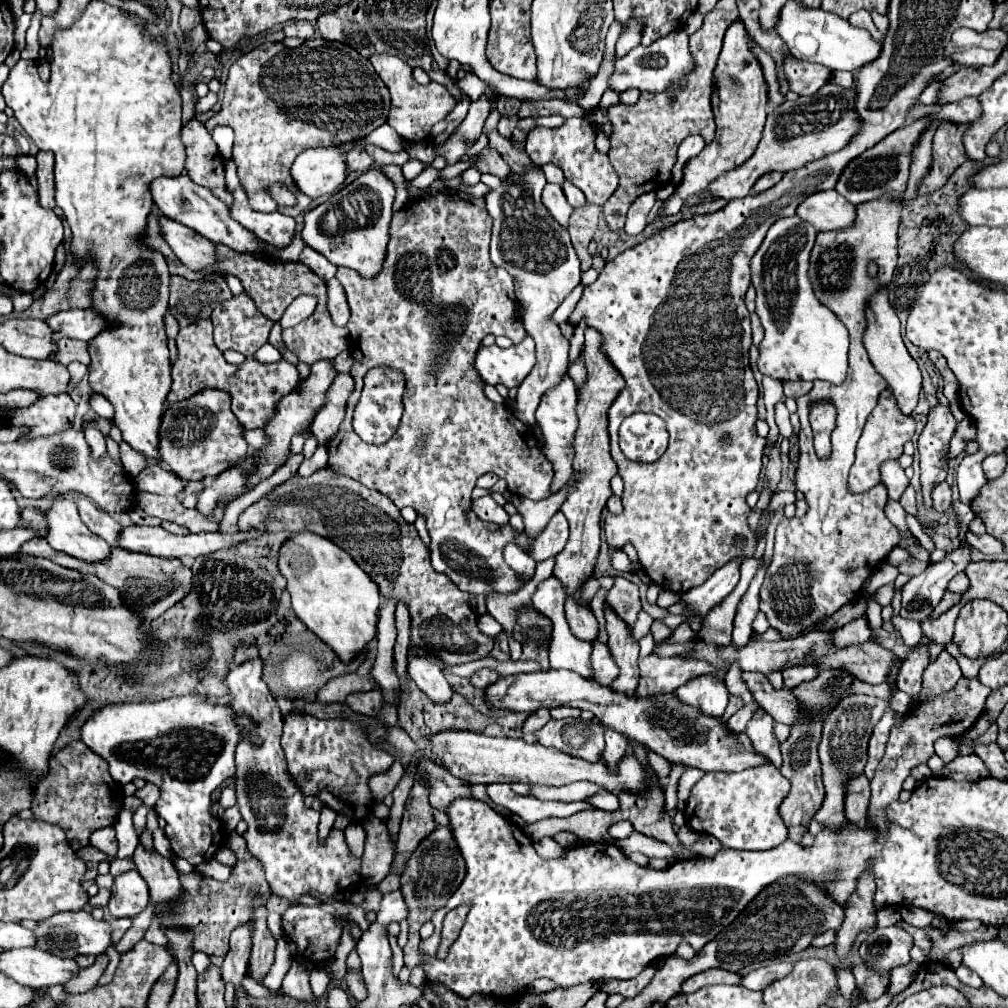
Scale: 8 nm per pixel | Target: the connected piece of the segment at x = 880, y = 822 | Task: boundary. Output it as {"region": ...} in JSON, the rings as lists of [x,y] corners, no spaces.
{"region":[[[961,678],[957,686],[951,692],[945,692],[937,698],[931,698],[927,704],[911,708],[907,720],[903,724],[897,724],[891,728],[887,746],[885,746],[885,756],[879,762],[879,768],[875,772],[875,778],[871,780],[871,804],[867,812],[867,822],[871,828],[875,828],[879,834],[887,834],[887,806],[899,798],[901,784],[909,776],[909,770],[913,766],[919,766],[927,762],[933,750],[933,742],[941,736],[961,736],[967,732],[977,718],[981,716],[985,708],[985,700],[991,694],[987,686],[983,686],[977,678]]]}

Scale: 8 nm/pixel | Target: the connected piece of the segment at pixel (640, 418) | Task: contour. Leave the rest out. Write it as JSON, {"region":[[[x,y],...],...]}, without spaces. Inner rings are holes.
{"region":[[[631,414],[619,428],[619,446],[629,460],[655,462],[667,450],[665,422],[655,414]]]}

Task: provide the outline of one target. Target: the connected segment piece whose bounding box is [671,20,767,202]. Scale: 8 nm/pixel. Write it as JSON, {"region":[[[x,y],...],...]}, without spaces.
{"region":[[[735,20],[725,32],[723,50],[719,54],[719,62],[715,70],[717,98],[719,98],[719,104],[713,104],[713,114],[717,124],[715,138],[711,144],[703,148],[699,156],[691,158],[691,162],[683,166],[683,180],[671,194],[671,196],[679,196],[683,202],[687,202],[687,198],[691,196],[703,194],[715,178],[747,162],[753,156],[755,146],[759,144],[765,126],[765,116],[767,116],[767,82],[763,78],[763,68],[757,56],[753,54],[749,42],[751,36],[745,30],[745,24],[741,20]]]}

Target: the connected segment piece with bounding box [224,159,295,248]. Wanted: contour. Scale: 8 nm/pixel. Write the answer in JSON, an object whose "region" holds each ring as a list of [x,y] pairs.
{"region":[[[231,159],[224,161],[224,170],[226,187],[234,197],[234,204],[229,208],[229,214],[241,226],[255,232],[265,242],[271,242],[277,248],[287,246],[295,234],[295,220],[279,212],[265,214],[265,212],[253,210],[247,202],[247,195],[243,187],[239,184],[237,166]]]}

